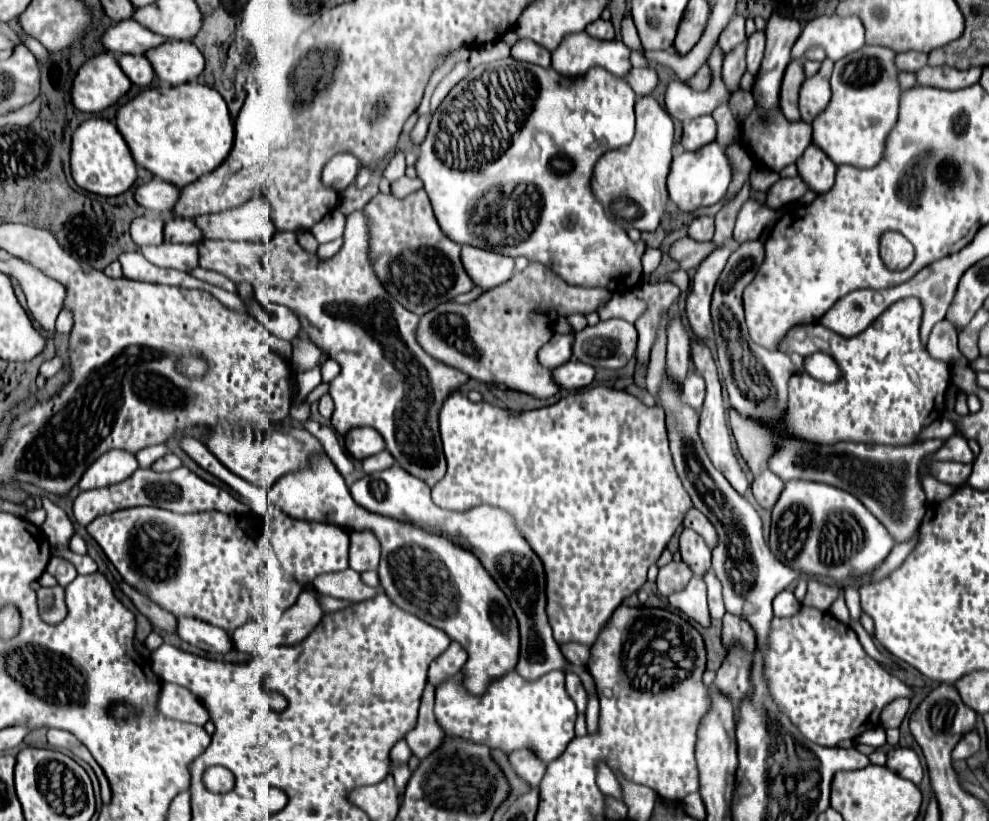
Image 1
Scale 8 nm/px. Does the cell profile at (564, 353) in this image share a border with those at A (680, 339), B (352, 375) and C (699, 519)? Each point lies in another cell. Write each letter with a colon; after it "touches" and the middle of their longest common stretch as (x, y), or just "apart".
A: apart
B: apart
C: apart

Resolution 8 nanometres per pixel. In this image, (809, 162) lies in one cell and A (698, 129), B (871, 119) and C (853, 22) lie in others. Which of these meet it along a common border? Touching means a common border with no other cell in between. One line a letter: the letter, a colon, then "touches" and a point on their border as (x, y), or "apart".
A: apart
B: touches (825, 153)
C: apart

